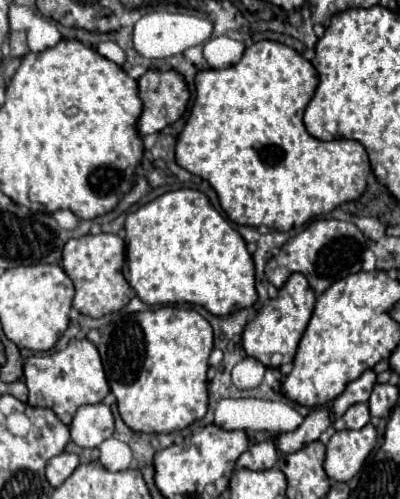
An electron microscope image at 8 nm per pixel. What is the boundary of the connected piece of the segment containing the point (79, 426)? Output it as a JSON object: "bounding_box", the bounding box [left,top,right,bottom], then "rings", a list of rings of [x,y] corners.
{"bounding_box":[70,403,114,447],"rings":[[[104,403],[82,405],[70,423],[72,441],[80,447],[98,447],[104,439],[112,437],[112,433],[114,417],[110,407]]]}

